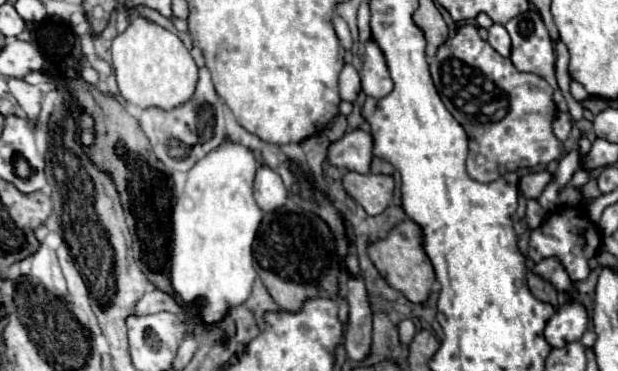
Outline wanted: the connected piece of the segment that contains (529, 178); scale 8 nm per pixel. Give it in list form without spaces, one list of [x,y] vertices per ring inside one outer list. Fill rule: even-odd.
[[[546,170],[544,172],[536,172],[536,174],[526,174],[526,176],[520,178],[520,186],[518,188],[520,188],[524,198],[538,198],[544,192],[544,188],[548,186],[550,178],[552,178],[552,174],[546,172]]]

